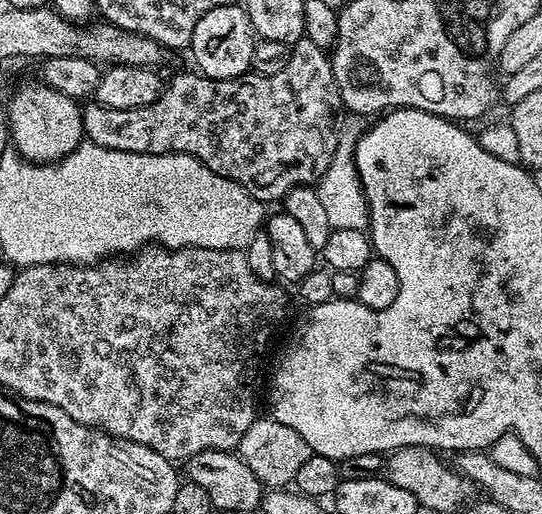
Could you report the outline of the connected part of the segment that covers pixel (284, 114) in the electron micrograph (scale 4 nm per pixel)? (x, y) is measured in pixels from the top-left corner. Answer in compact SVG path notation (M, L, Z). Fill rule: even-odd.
M299 38L297 42L291 43L290 57L286 68L282 68L282 72L274 72L273 74L254 74L249 73L243 78L235 80L230 78L205 78L199 73L192 74L176 74L172 79L167 79L166 85L163 87L162 93L156 97L153 102L146 104L142 108L130 108L129 110L108 110L99 104L91 104L92 106L84 106L82 110L82 134L91 145L101 146L107 150L117 150L118 152L134 152L135 154L188 154L192 158L198 159L203 166L210 168L210 172L214 172L223 178L229 178L231 182L236 182L242 188L246 188L246 184L242 184L240 178L250 178L256 176L258 172L270 170L264 176L276 176L274 182L270 182L268 188L262 188L264 194L258 195L257 200L261 204L270 204L277 198L283 199L288 191L301 184L308 184L313 181L314 175L317 173L318 167L313 164L312 158L318 156L320 163L325 161L326 155L330 148L334 147L338 133L338 118L336 120L336 109L341 109L340 89L334 80L334 72L332 71L332 59L322 48L318 48L318 44L314 44L314 40L309 38Z

